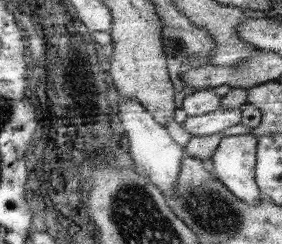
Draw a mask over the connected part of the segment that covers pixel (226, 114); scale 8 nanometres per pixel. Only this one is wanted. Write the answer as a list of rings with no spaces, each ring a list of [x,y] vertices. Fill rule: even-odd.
[[[220,107],[219,110],[203,115],[187,116],[186,120],[180,124],[192,136],[210,136],[240,124],[240,120],[242,120],[242,113],[239,108],[224,110]]]

